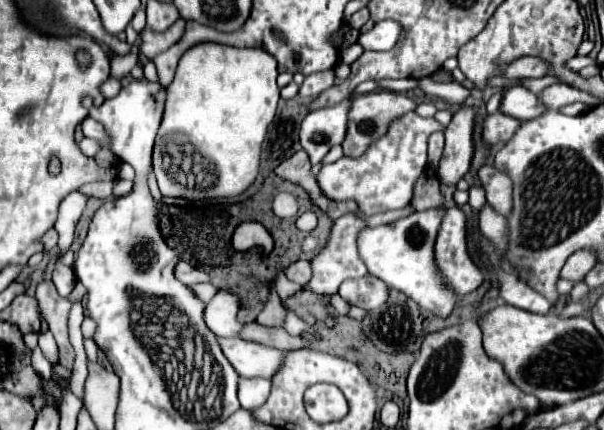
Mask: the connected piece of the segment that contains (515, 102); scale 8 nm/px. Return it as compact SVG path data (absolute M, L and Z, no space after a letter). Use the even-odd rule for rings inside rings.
M514 86L502 94L500 112L524 122L540 116L542 112L546 112L546 108L538 102L538 94L528 92L522 86Z

